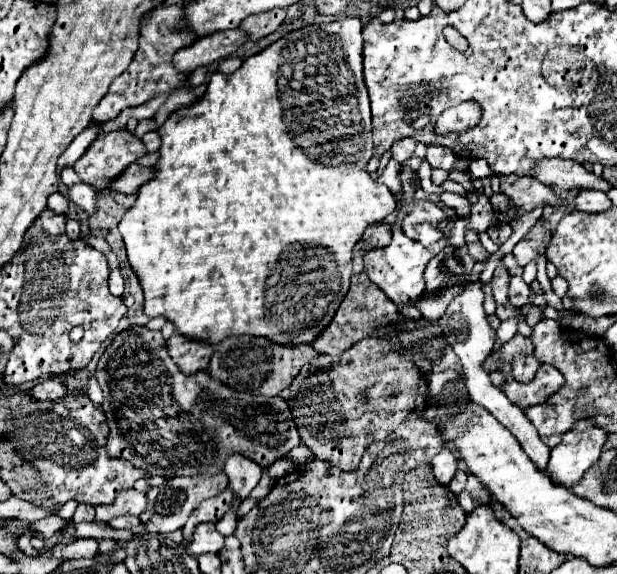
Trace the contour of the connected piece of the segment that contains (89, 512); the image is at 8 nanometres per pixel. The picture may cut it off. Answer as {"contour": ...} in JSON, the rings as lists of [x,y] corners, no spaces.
{"contour":[[[79,505],[77,507],[77,513],[73,517],[73,523],[81,523],[81,521],[95,521],[95,507],[89,507],[89,505]]]}

